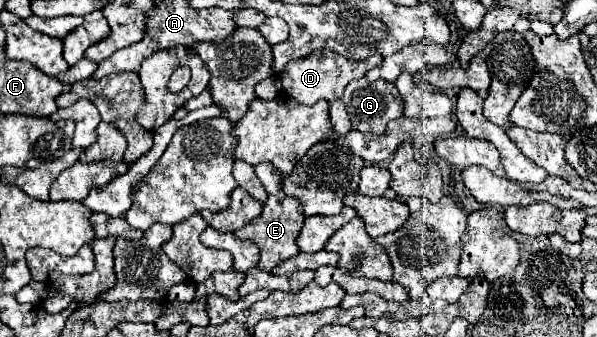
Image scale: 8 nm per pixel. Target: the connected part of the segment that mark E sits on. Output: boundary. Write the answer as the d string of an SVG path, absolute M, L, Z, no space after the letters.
M268 162L266 164L258 164L256 166L256 174L260 178L260 182L264 184L266 192L268 192L268 200L264 202L262 206L262 214L254 220L254 222L248 222L246 226L238 228L234 232L236 238L240 240L250 240L254 242L258 248L260 248L260 262L258 262L258 268L264 270L264 272L272 272L272 268L282 262L282 260L288 260L292 256L296 256L300 250L296 246L296 238L302 230L302 224L304 224L304 214L300 210L300 202L296 198L290 198L284 190L282 190L282 180L284 176L280 176L274 166L270 166Z

